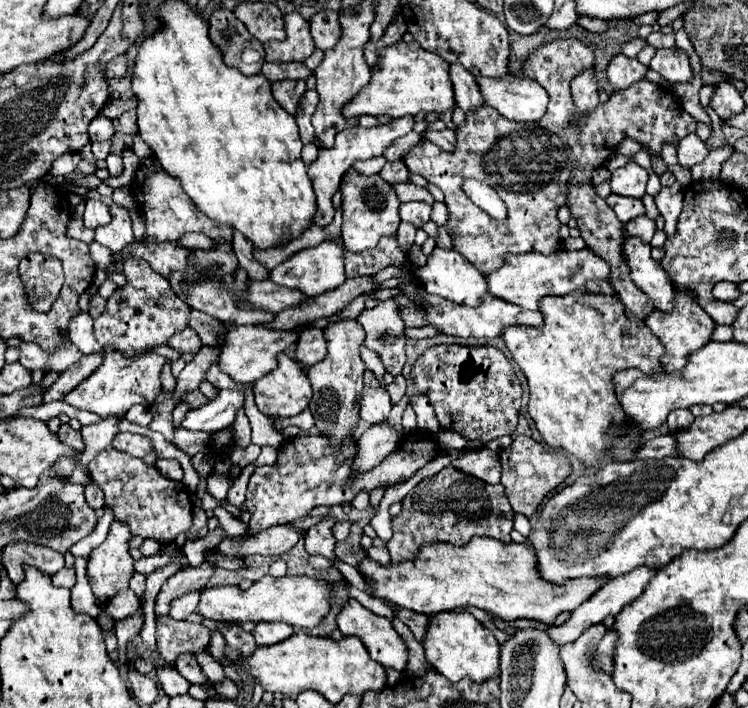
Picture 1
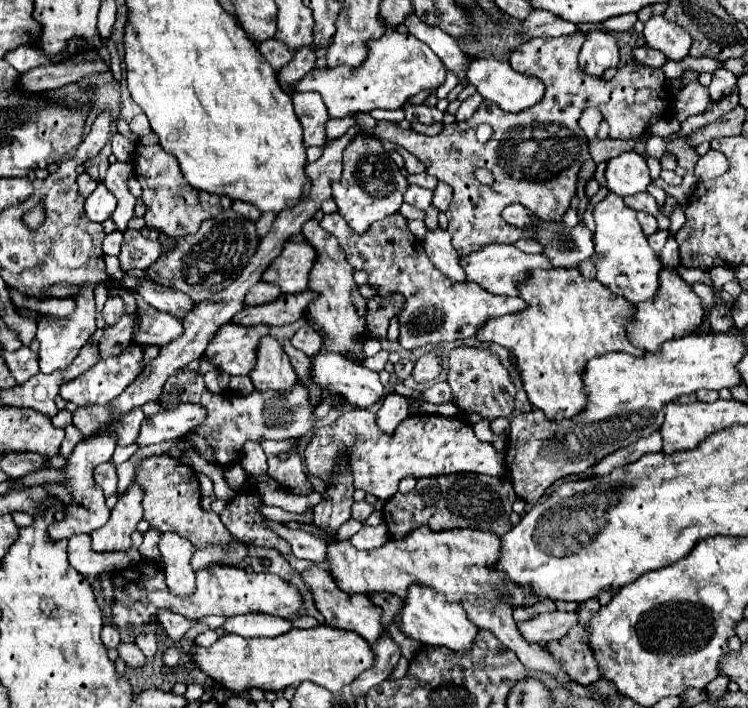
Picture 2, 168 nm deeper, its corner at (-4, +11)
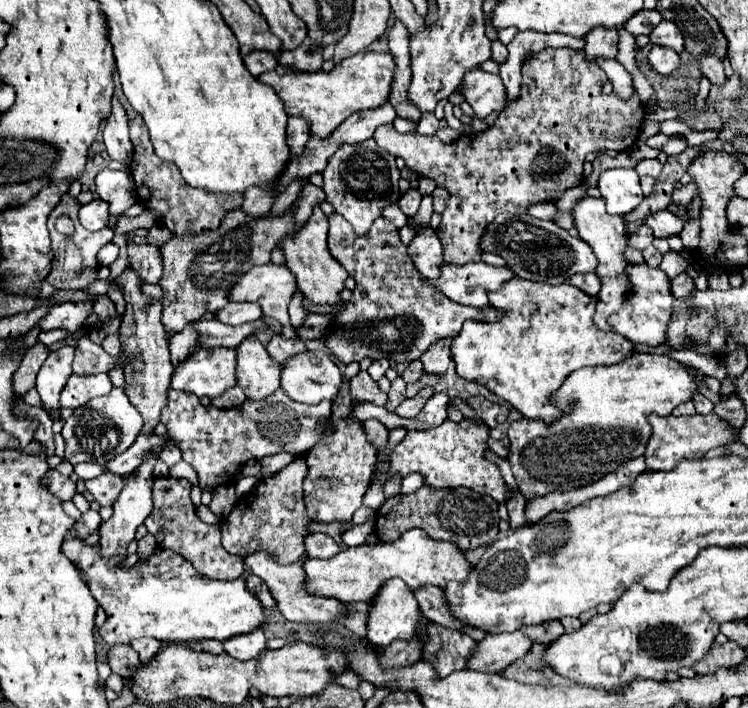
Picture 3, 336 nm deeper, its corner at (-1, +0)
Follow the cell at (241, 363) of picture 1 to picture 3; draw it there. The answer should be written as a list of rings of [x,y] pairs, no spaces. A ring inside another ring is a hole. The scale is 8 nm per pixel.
[[[199,348],[189,356],[189,360],[177,368],[171,378],[171,386],[177,390],[185,390],[197,396],[221,396],[225,390],[237,386],[237,350],[235,348]]]

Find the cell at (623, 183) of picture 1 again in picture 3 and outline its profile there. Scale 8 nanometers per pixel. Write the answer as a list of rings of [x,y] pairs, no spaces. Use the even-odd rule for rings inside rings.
[[[635,168],[605,170],[599,178],[597,188],[607,202],[609,214],[629,214],[643,200],[639,174],[635,172]]]

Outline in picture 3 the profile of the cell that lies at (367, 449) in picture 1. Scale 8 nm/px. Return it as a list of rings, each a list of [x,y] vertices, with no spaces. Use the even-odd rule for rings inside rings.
[[[431,388],[421,390],[415,398],[407,398],[405,402],[401,402],[401,404],[395,408],[395,414],[401,416],[401,418],[415,418],[415,416],[421,412],[421,408],[425,406],[427,398],[431,398],[431,394],[433,394]]]

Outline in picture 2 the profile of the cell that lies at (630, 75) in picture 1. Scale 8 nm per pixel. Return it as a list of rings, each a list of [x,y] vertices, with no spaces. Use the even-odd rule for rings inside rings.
[[[640,45],[634,49],[634,55],[636,55],[636,63],[640,65],[646,65],[646,67],[662,67],[666,63],[666,57],[664,53],[660,53],[658,49],[652,49],[648,45]]]

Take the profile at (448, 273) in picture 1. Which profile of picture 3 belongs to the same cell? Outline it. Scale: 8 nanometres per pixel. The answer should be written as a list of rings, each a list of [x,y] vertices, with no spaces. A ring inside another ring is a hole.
[[[423,228],[417,232],[409,244],[409,254],[415,262],[415,268],[429,280],[437,280],[443,266],[443,248],[439,236],[433,228]]]

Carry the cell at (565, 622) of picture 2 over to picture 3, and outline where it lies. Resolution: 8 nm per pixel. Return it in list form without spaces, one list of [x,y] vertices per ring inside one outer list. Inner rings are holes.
[[[519,630],[497,636],[491,634],[479,642],[477,652],[469,660],[469,668],[477,672],[497,672],[515,660],[521,660],[521,656],[525,656],[533,644],[535,642]]]

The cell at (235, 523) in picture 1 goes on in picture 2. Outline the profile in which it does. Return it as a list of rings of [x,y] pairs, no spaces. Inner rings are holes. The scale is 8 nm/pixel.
[[[266,518],[266,525],[280,537],[290,541],[292,553],[298,559],[306,559],[312,563],[324,563],[326,561],[326,543],[310,533],[304,531],[296,531],[296,529],[288,529],[281,523]]]

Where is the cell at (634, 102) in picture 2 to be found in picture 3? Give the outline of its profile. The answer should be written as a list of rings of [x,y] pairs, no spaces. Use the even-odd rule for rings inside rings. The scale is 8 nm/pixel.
[[[547,48],[525,60],[523,82],[517,100],[509,104],[509,108],[499,114],[497,122],[481,134],[463,134],[455,140],[455,144],[443,144],[437,140],[437,136],[399,134],[393,124],[377,128],[373,140],[379,148],[385,148],[391,152],[391,156],[401,156],[415,174],[431,178],[437,186],[447,188],[451,194],[447,208],[441,214],[441,226],[437,230],[443,244],[445,264],[463,266],[467,262],[479,262],[483,254],[481,240],[485,228],[493,222],[495,216],[527,214],[533,204],[545,204],[551,202],[551,198],[557,202],[567,188],[579,186],[583,180],[583,164],[587,154],[595,152],[597,148],[625,152],[637,142],[641,124],[647,114],[645,104],[641,104],[637,92],[629,100],[619,98],[615,92],[603,94],[603,84],[605,72],[597,64],[589,64],[583,50]]]

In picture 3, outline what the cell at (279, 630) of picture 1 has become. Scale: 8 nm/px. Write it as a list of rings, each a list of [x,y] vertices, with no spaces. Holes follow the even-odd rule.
[[[255,628],[253,632],[247,632],[245,636],[233,636],[223,642],[225,652],[237,660],[249,660],[255,656],[261,656],[261,652],[267,650],[267,638],[261,628]]]

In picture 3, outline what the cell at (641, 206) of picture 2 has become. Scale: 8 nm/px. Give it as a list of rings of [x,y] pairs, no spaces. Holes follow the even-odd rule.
[[[661,210],[661,212],[655,212],[655,214],[649,214],[645,220],[643,220],[645,226],[649,226],[653,230],[653,236],[655,238],[667,238],[671,234],[679,234],[683,230],[683,224],[685,220],[669,210]]]

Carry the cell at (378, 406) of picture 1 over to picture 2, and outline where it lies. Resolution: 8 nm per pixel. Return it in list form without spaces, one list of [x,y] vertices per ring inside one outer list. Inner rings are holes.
[[[320,349],[316,355],[312,355],[312,367],[310,367],[310,379],[328,393],[340,393],[344,395],[354,407],[360,409],[368,409],[372,407],[380,397],[382,397],[382,383],[378,379],[378,373],[366,369],[360,363],[354,363],[350,359],[344,359],[344,355],[340,353],[332,353],[332,351],[324,351]]]

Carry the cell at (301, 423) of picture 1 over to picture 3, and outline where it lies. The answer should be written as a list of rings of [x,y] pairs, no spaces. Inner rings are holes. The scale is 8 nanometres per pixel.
[[[265,264],[251,268],[229,292],[229,298],[235,302],[257,302],[263,308],[265,316],[271,316],[281,322],[283,338],[293,338],[295,330],[287,324],[287,304],[293,298],[297,286],[293,272],[283,264]]]

